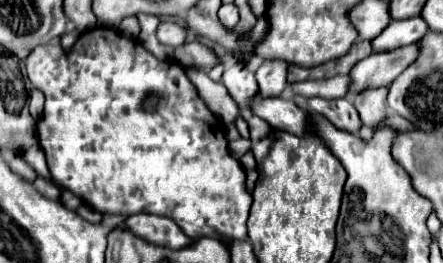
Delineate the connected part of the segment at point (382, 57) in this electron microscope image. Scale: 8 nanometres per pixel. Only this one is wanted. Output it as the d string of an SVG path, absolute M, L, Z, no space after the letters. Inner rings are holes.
M406 45L396 51L372 53L364 57L352 67L348 75L350 77L348 95L356 95L372 87L386 87L416 59L416 55L418 55L418 49L414 45Z

